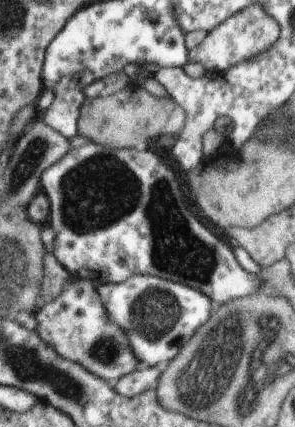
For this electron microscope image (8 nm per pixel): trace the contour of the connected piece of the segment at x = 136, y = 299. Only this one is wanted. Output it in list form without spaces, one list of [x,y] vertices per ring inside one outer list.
[[[136,275],[124,282],[102,283],[97,289],[107,319],[128,334],[133,353],[140,364],[148,366],[162,367],[173,360],[210,312],[210,299],[204,293],[159,276]]]

